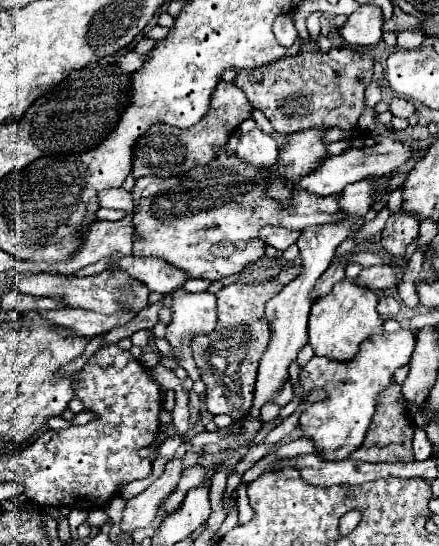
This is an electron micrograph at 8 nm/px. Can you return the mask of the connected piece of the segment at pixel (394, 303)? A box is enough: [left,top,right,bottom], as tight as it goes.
[378,296,400,318]

